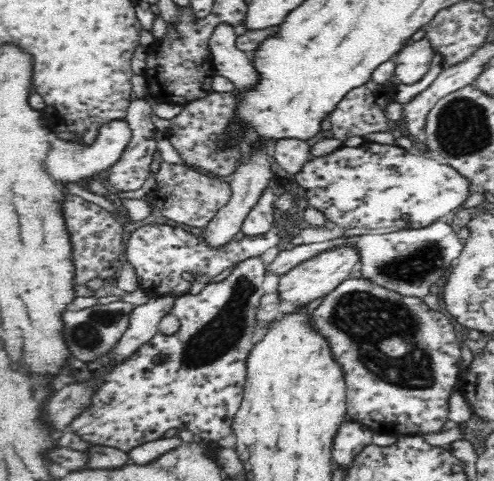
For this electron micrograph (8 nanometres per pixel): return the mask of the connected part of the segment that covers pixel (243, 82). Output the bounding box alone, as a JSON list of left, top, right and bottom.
[209,24,260,92]

